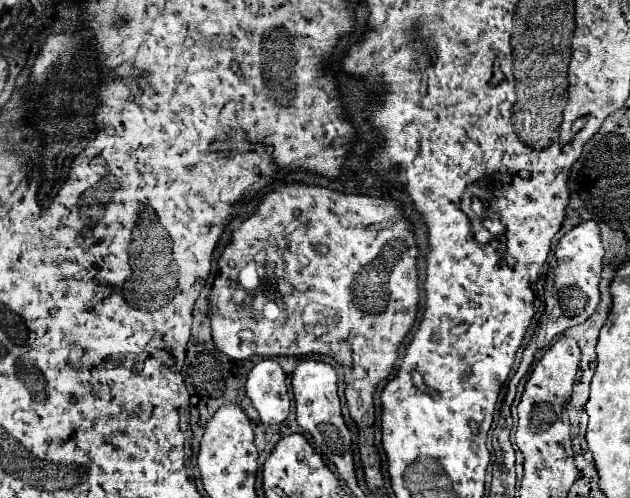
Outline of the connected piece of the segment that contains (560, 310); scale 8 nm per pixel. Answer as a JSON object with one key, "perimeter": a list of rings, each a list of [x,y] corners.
{"perimeter":[[[583,221],[575,225],[571,231],[567,231],[551,257],[551,267],[545,277],[545,313],[543,319],[539,319],[539,327],[529,341],[529,345],[523,351],[522,360],[508,382],[508,390],[505,401],[500,409],[501,423],[506,429],[512,429],[511,406],[517,393],[517,384],[521,377],[530,370],[531,361],[535,359],[537,351],[549,347],[557,335],[561,335],[565,329],[583,323],[599,305],[599,279],[601,279],[601,259],[603,259],[603,245],[599,239],[599,227],[595,221]]]}

